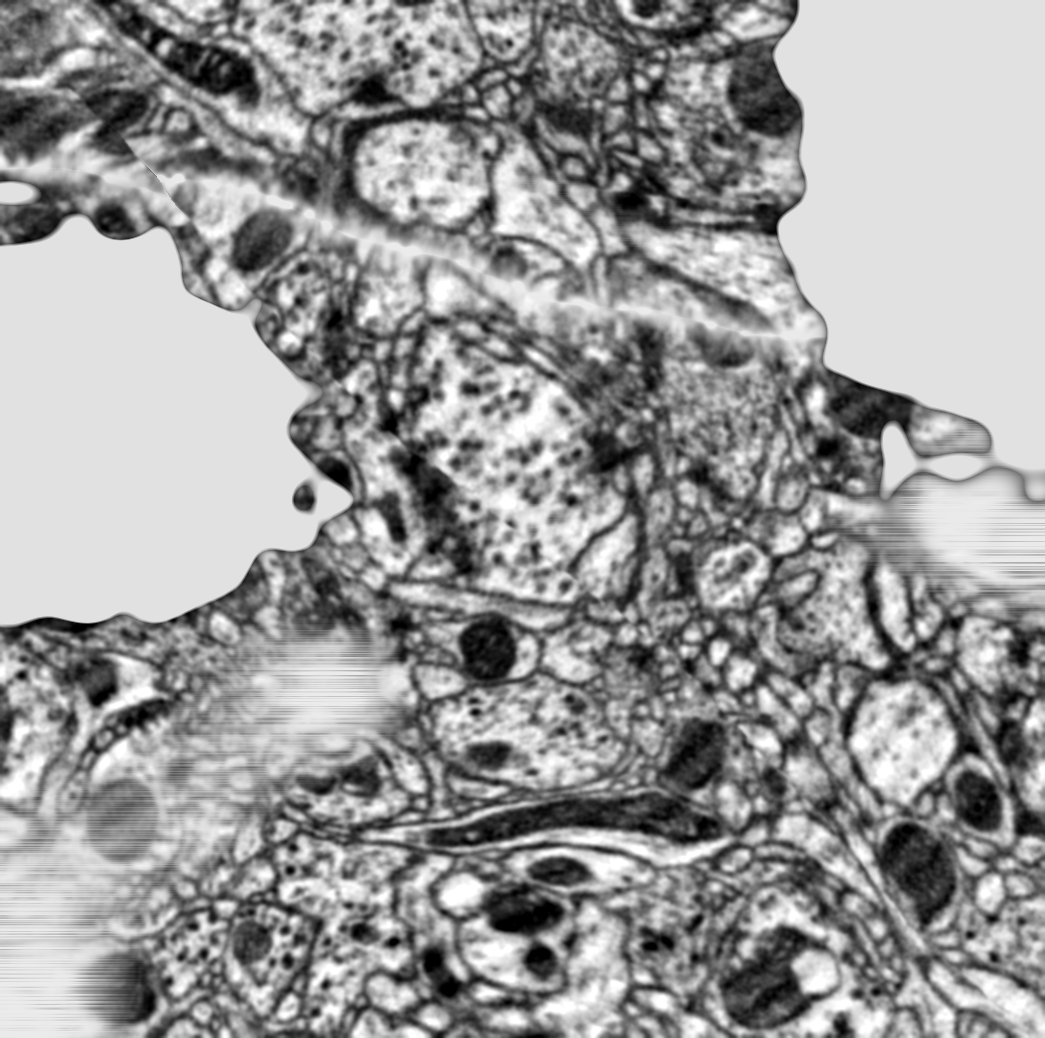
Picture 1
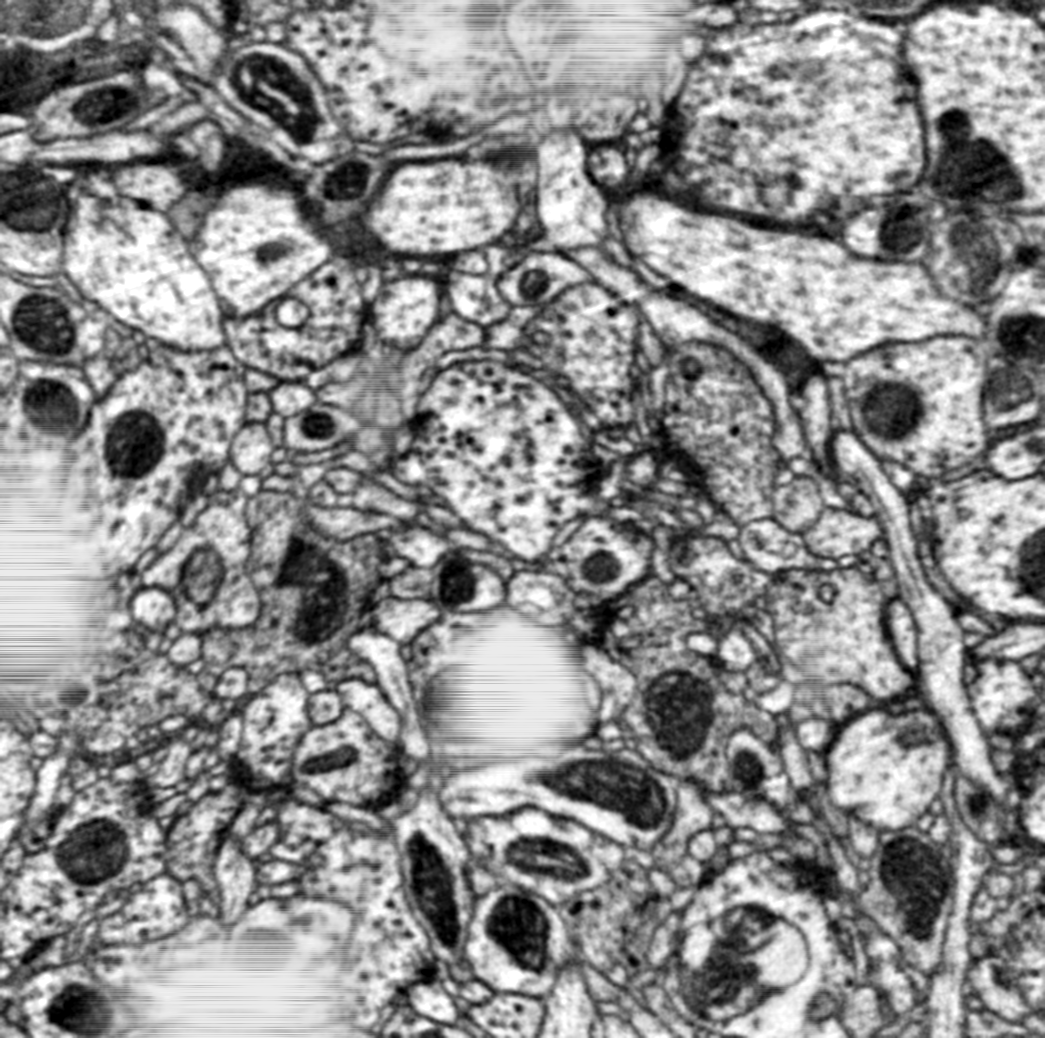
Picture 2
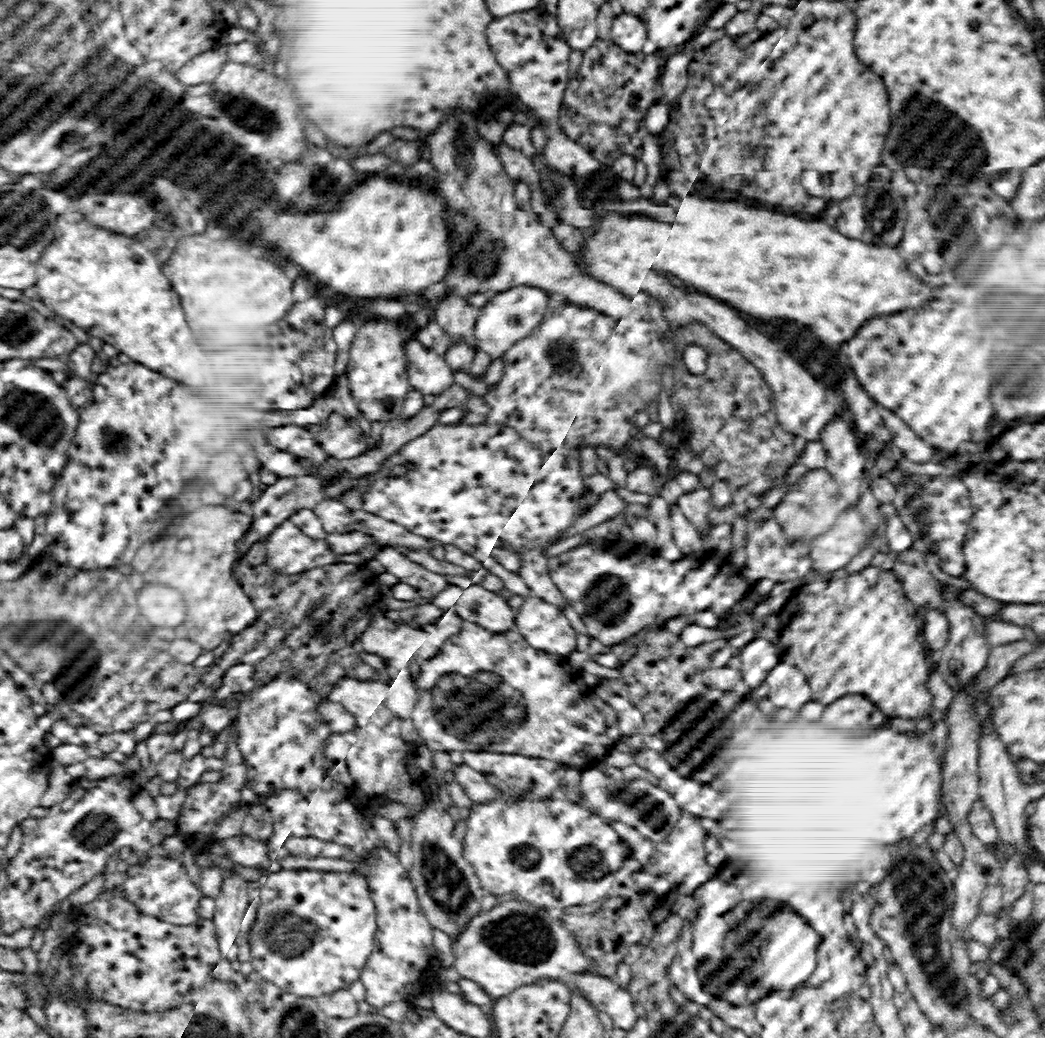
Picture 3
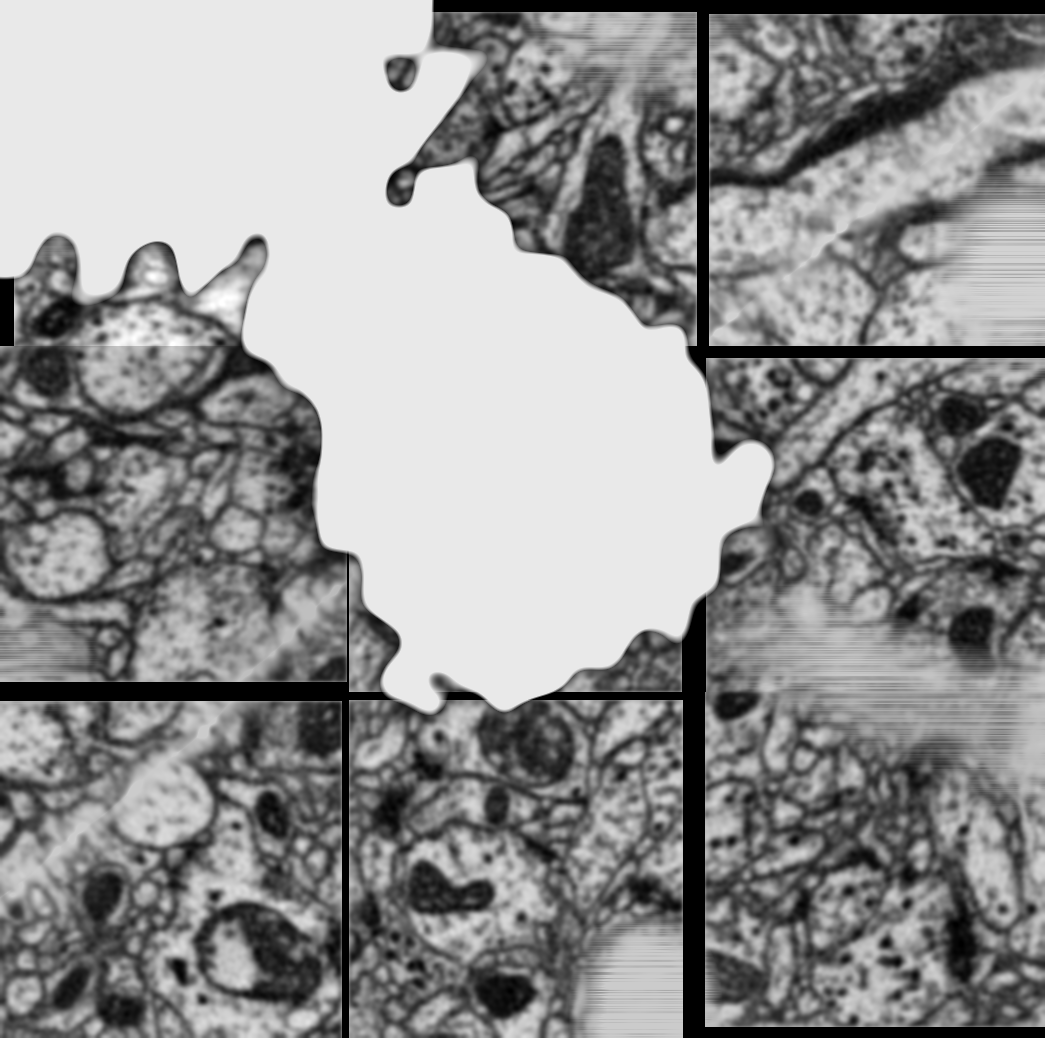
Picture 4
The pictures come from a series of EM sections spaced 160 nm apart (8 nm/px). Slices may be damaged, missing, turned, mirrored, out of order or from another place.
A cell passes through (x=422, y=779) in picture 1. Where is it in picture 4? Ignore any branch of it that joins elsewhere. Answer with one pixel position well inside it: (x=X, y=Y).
(x=622, y=720)

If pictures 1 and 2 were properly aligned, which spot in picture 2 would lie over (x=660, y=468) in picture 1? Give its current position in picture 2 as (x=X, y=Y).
(x=653, y=477)

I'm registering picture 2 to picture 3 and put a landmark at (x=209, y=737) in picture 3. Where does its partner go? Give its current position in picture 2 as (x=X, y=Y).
(x=208, y=751)

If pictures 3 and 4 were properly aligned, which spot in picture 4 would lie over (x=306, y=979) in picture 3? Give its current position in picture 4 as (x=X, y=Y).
(x=720, y=1015)

